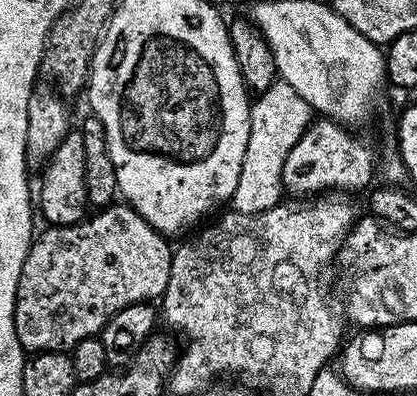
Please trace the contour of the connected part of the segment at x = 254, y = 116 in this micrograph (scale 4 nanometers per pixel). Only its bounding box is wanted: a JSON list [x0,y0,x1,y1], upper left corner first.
[229,81,313,213]

